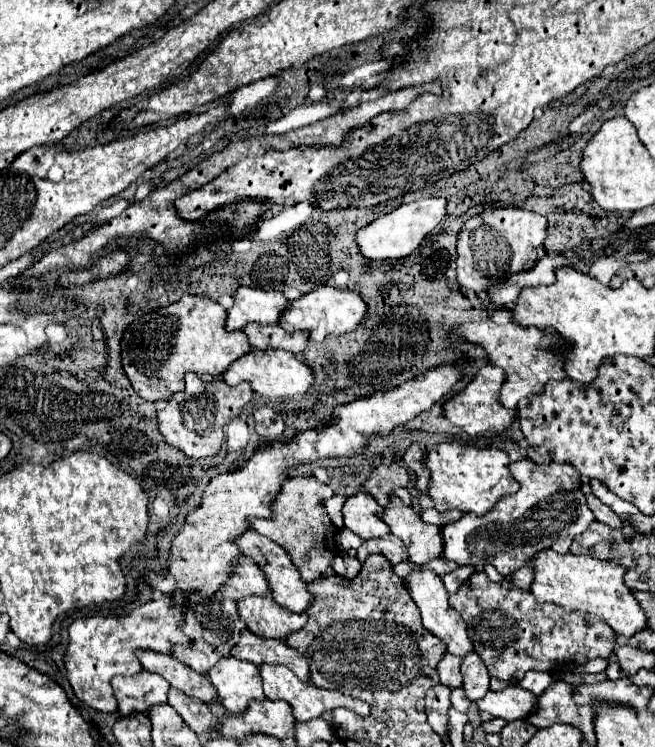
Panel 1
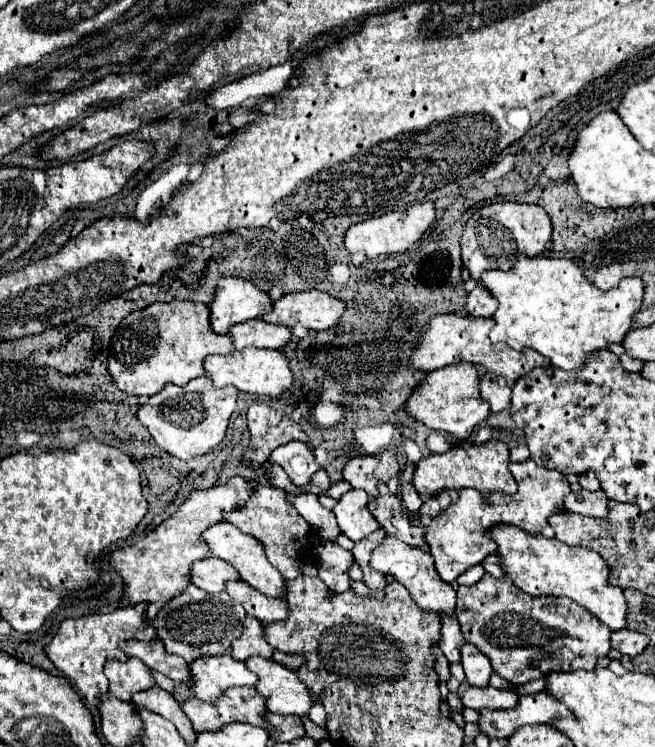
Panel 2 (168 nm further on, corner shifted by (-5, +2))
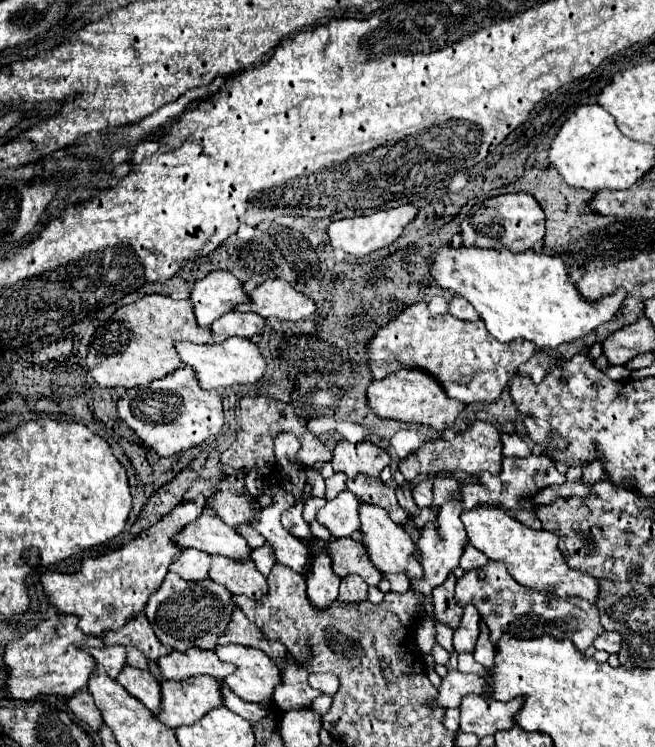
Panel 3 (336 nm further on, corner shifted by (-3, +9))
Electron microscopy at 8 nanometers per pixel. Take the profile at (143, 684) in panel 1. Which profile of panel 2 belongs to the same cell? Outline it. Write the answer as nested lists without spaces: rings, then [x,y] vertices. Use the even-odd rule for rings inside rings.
[[[129,657],[125,663],[109,661],[105,675],[109,679],[109,693],[121,701],[131,701],[133,693],[147,691],[155,685],[151,669],[135,657]]]

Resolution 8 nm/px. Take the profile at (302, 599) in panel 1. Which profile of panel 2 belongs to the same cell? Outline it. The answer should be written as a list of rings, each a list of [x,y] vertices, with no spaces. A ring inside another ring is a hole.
[[[219,523],[217,527],[209,527],[203,533],[203,539],[207,541],[211,555],[231,563],[239,571],[243,581],[257,587],[263,595],[269,595],[271,599],[285,599],[285,579],[277,569],[271,567],[269,559],[265,559],[265,549],[261,547],[259,539],[253,539],[253,535],[245,535],[237,531],[237,527],[233,527],[231,523]]]

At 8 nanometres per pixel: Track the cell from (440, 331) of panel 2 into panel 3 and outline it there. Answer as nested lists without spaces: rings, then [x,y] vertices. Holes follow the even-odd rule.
[[[417,302],[399,312],[391,322],[379,326],[375,336],[367,342],[367,360],[373,378],[397,372],[401,368],[419,368],[435,376],[447,396],[471,402],[495,402],[503,386],[517,372],[517,366],[535,354],[535,344],[529,340],[513,340],[499,344],[487,330],[483,320],[465,322],[451,314],[431,314],[425,302]]]

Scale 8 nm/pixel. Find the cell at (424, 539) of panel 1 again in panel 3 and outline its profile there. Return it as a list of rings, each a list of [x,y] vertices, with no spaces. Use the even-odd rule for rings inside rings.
[[[357,476],[353,480],[347,480],[347,490],[353,492],[357,498],[361,498],[363,502],[369,504],[377,504],[381,508],[387,510],[387,514],[391,516],[391,520],[395,520],[397,524],[405,524],[407,522],[407,514],[405,510],[397,504],[395,498],[395,490],[385,486],[379,478],[365,478],[365,476]]]

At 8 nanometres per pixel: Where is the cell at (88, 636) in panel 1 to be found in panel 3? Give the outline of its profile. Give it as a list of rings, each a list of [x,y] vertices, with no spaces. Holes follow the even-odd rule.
[[[55,616],[5,646],[3,664],[9,672],[7,698],[25,702],[31,702],[43,694],[71,698],[75,690],[87,686],[89,674],[95,668],[95,660],[83,650],[85,634],[77,622],[79,620],[75,616]]]

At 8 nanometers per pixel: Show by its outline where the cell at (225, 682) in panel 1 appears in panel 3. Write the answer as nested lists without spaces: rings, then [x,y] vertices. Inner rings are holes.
[[[189,648],[187,652],[171,652],[157,660],[157,668],[167,680],[185,680],[187,676],[213,676],[225,678],[235,672],[233,664],[221,662],[213,650]]]

